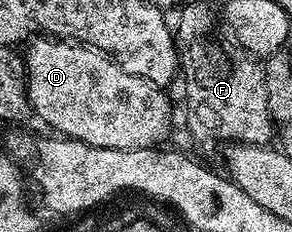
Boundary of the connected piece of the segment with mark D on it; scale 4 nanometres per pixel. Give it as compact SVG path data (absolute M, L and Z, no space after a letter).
M41 35L36 39L30 40L27 48L29 50L24 50L23 58L25 61L26 91L29 95L30 107L35 114L36 120L46 121L53 128L50 130L54 134L60 135L65 139L82 141L88 145L103 147L104 149L152 149L160 146L164 142L161 140L169 133L169 97L165 94L168 92L162 86L153 85L147 79L139 79L135 75L127 75L127 71L123 71L123 67L116 65L108 53L104 53L102 49L95 48L94 45L83 45L64 39L54 39Z

